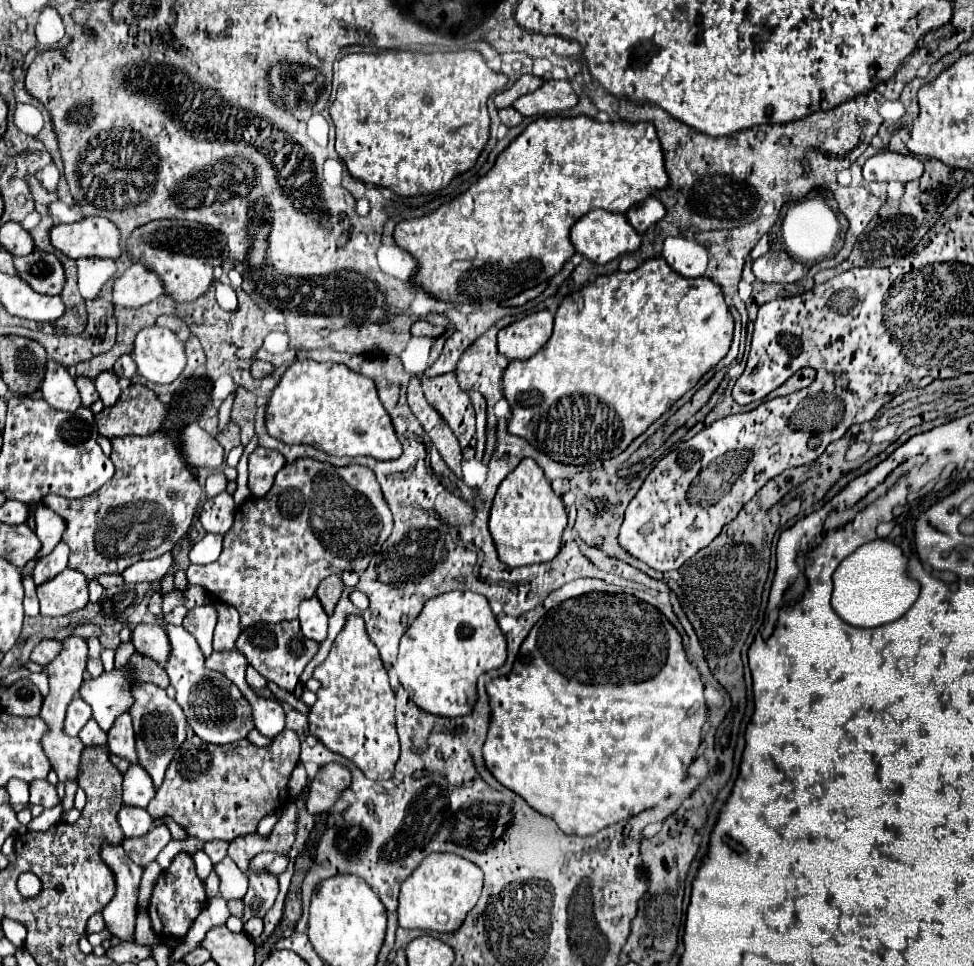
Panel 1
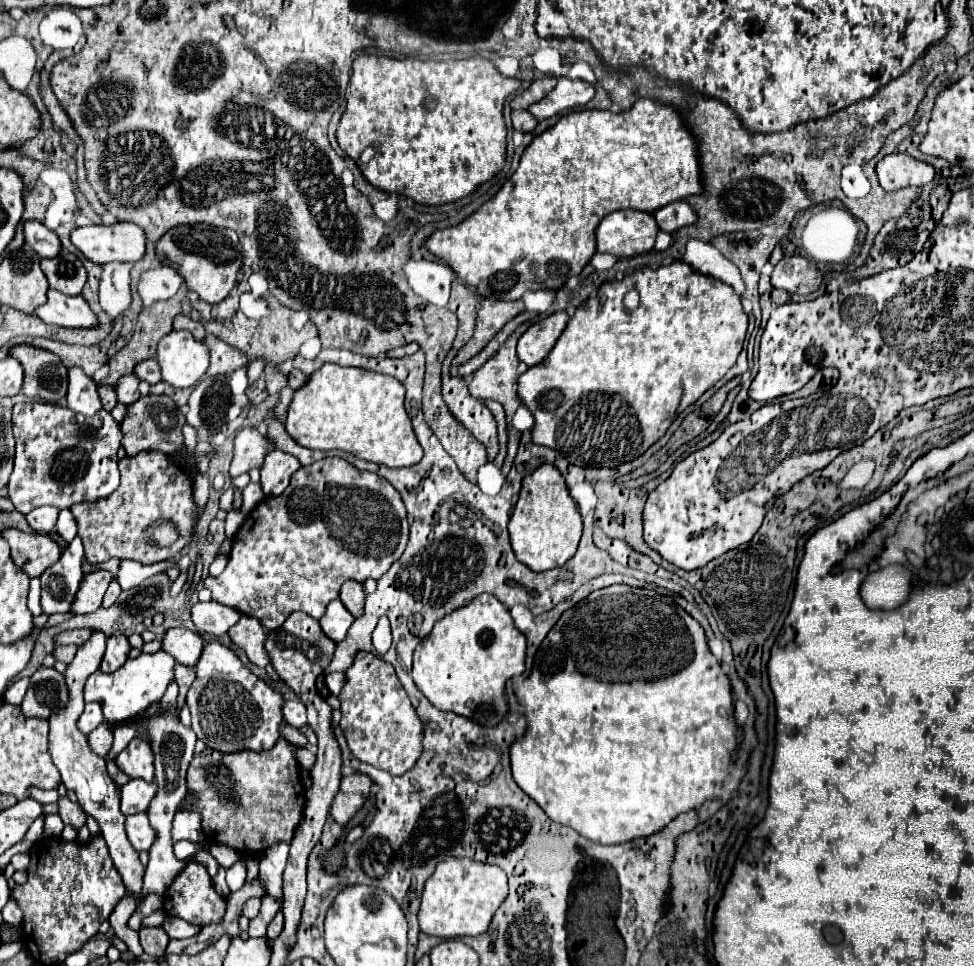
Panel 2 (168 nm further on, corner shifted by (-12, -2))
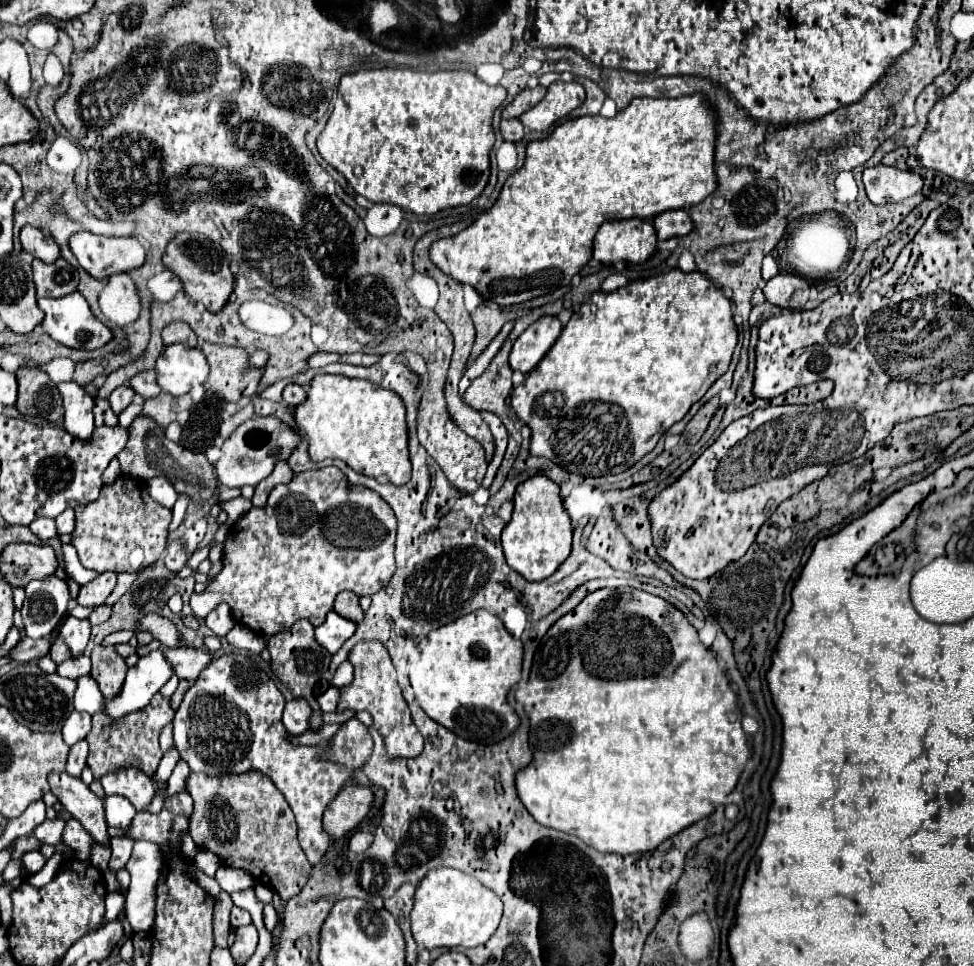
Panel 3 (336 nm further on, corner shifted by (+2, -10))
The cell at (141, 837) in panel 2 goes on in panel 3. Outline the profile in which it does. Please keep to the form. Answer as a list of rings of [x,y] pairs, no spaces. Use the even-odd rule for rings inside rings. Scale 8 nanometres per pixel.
[[[112,837],[110,839],[110,849],[112,849],[112,857],[108,861],[108,869],[110,871],[118,871],[130,859],[130,839],[126,839],[126,837]]]

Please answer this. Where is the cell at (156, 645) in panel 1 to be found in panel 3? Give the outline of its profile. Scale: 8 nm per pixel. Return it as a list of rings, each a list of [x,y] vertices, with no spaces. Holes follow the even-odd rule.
[[[172,647],[172,649],[162,649],[166,659],[170,659],[176,675],[180,679],[198,679],[200,671],[206,669],[212,661],[212,655],[194,649],[194,647]]]

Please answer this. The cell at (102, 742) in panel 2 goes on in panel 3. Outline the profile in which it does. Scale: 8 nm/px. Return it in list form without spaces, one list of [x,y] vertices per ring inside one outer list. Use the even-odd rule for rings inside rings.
[[[82,739],[76,745],[72,745],[72,749],[70,749],[68,763],[66,763],[66,773],[70,777],[80,777],[82,769],[86,767],[86,757],[88,757],[88,743]]]

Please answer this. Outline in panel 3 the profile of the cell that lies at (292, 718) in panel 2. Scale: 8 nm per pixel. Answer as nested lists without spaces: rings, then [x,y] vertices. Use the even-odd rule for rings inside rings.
[[[294,699],[286,703],[282,721],[292,735],[302,735],[304,731],[310,729],[310,717],[312,717],[310,703],[306,699]]]

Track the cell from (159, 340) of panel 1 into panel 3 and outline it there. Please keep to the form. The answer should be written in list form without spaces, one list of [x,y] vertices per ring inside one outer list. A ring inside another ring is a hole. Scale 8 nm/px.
[[[186,343],[164,347],[156,361],[158,385],[170,395],[186,395],[194,385],[204,385],[210,375],[210,365],[200,349]]]

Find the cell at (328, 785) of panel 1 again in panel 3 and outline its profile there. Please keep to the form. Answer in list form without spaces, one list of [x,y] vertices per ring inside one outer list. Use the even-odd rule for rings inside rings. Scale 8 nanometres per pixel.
[[[350,785],[338,793],[338,799],[324,811],[324,829],[334,841],[344,839],[372,809],[374,795],[368,787]]]

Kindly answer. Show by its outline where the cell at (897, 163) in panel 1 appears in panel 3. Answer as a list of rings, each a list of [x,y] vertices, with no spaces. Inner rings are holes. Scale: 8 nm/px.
[[[876,165],[872,169],[864,169],[864,189],[872,203],[886,205],[898,203],[902,199],[912,197],[924,185],[922,177],[914,171],[900,171],[896,167]]]

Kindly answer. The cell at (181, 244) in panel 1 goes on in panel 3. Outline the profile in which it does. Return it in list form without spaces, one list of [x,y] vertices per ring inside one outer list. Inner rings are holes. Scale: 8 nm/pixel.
[[[180,233],[170,241],[164,255],[164,263],[170,271],[174,271],[174,275],[182,279],[188,297],[192,297],[196,303],[202,303],[208,311],[218,313],[228,303],[228,297],[234,291],[234,275],[228,267],[230,263],[226,259],[226,253],[218,243],[198,233]]]

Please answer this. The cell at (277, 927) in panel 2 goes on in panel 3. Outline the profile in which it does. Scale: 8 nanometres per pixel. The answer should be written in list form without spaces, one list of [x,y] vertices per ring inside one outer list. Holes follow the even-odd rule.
[[[266,903],[266,905],[264,905],[264,925],[266,925],[266,929],[272,931],[276,923],[278,923],[278,913],[276,913],[276,909],[274,909],[272,903]]]

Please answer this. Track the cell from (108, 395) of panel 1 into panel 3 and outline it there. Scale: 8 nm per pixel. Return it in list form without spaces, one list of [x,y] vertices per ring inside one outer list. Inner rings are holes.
[[[122,385],[122,387],[114,389],[112,395],[108,397],[108,401],[110,401],[110,405],[112,405],[112,411],[114,411],[116,415],[120,415],[120,413],[132,403],[132,397],[134,397],[134,389],[132,389],[130,385]]]

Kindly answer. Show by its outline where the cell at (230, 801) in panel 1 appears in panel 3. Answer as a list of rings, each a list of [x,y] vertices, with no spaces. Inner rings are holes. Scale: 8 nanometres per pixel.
[[[248,771],[246,775],[210,779],[202,773],[190,773],[186,787],[194,799],[190,837],[200,849],[212,851],[228,867],[250,873],[282,899],[290,899],[302,891],[312,867],[298,845],[290,805],[266,775]]]

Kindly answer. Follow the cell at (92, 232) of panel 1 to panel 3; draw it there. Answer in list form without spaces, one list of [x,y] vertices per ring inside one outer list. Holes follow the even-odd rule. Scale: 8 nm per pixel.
[[[80,231],[70,237],[70,249],[96,279],[134,271],[144,263],[144,245],[136,237],[106,237]]]

